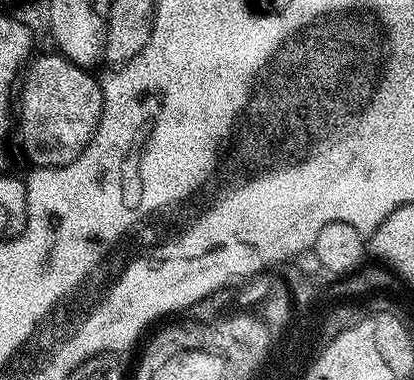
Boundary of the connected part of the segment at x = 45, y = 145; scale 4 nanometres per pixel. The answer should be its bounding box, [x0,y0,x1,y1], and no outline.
[16,55,102,169]

